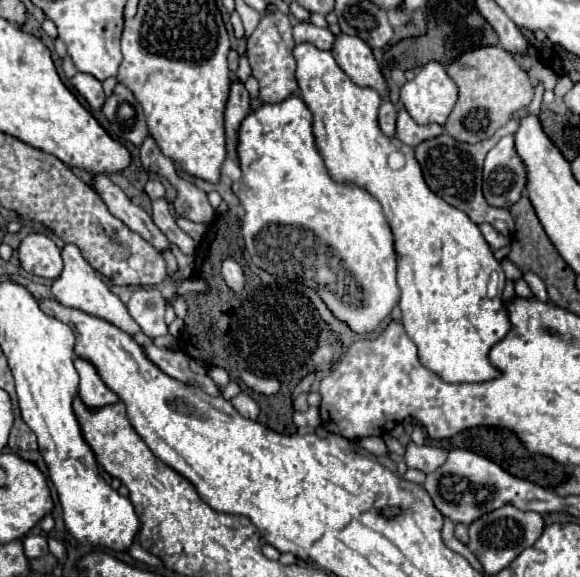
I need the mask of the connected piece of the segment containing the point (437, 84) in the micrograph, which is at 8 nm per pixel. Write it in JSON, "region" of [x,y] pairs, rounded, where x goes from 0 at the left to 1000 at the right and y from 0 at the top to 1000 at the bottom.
{"region":[[[738,107],[714,139],[690,153],[690,173],[721,215],[769,215],[790,166],[790,149],[759,107]]]}

